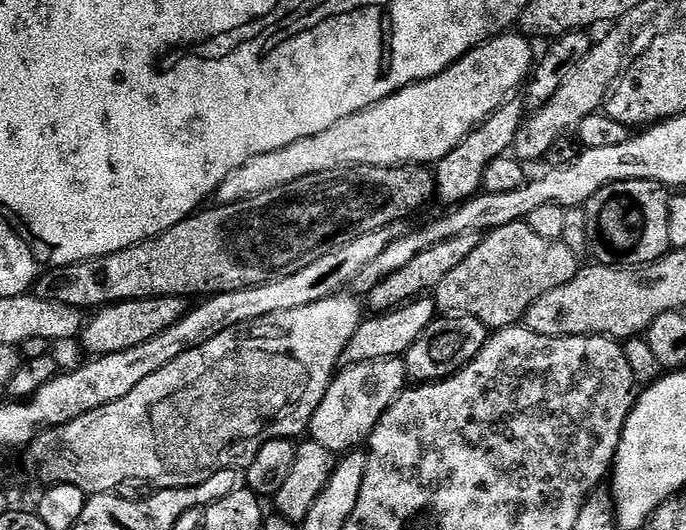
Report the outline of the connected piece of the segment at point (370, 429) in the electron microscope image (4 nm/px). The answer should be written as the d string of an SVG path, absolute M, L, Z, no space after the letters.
M398 356L374 358L370 362L341 367L308 424L311 439L317 440L334 454L359 449L375 432L382 414L386 414L386 410L400 397L407 380L408 371L404 369L403 359Z

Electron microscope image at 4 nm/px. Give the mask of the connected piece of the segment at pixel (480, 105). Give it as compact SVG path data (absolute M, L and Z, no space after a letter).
M509 30L480 44L472 52L451 64L446 71L429 80L406 86L401 92L387 96L382 102L371 104L358 114L350 114L350 118L342 118L342 122L334 122L330 130L322 130L322 134L314 134L310 138L302 138L298 142L290 142L290 146L282 146L282 150L274 150L270 154L258 154L258 158L250 158L242 166L238 166L220 183L214 197L217 205L237 204L248 200L251 196L261 196L270 190L278 190L282 186L290 186L290 182L298 182L302 178L310 178L314 174L337 172L340 168L363 166L365 168L390 168L397 164L435 165L436 161L446 158L466 134L470 134L494 110L498 110L504 101L513 95L516 87L527 81L533 67L533 41L516 30Z

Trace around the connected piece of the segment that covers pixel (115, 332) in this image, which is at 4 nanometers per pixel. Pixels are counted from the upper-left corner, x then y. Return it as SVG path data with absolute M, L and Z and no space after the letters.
M159 296L145 300L120 300L117 304L106 304L97 308L87 317L84 328L80 331L78 344L89 353L89 357L109 356L122 350L130 350L134 346L142 346L142 342L150 342L150 338L158 338L162 330L174 326L187 314L190 304L183 296Z

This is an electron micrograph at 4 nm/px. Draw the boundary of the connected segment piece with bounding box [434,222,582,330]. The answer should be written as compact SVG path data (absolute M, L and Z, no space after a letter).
M526 222L502 226L498 230L487 233L481 239L478 250L473 250L455 270L450 270L442 282L438 282L434 293L436 307L441 313L453 316L469 316L478 318L489 330L499 330L519 325L525 314L554 286L566 286L570 278L574 278L582 267L581 257L570 246L566 246L563 240L551 240L541 238L534 234Z

